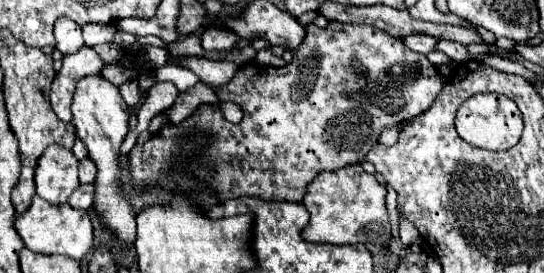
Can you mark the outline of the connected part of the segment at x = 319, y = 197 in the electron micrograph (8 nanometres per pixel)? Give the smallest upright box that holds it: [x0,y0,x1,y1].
[303,165,393,255]

